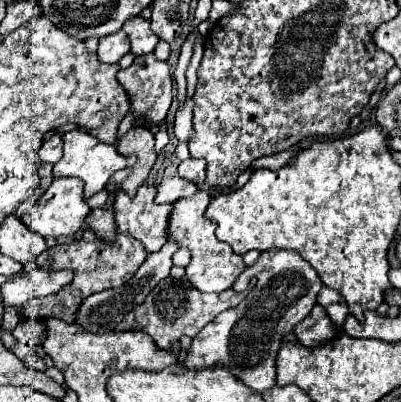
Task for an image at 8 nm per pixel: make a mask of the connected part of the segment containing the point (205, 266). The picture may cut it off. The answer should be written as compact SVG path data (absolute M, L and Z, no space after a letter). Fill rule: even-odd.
M198 190L194 196L180 198L172 206L170 220L168 220L168 236L178 244L178 248L188 248L192 258L186 266L186 278L188 282L200 290L200 292L224 292L234 286L238 276L246 270L246 264L240 254L236 254L230 246L224 242L218 242L214 236L214 222L210 222L204 212L210 204L210 194L204 190Z

